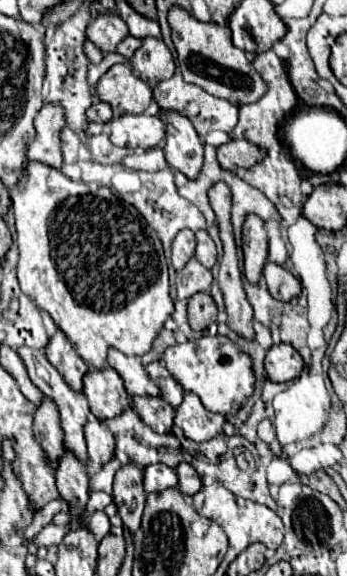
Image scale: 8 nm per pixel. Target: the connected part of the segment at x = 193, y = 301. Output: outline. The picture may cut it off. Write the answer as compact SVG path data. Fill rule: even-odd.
M196 293L188 301L188 323L194 331L204 331L216 321L216 305L210 293Z

